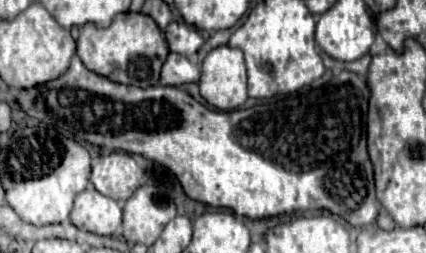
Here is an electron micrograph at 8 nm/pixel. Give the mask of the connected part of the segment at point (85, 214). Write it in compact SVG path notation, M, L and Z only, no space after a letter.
M88 186L74 200L70 220L80 230L100 236L114 236L122 226L122 206L120 202L100 194L94 186Z

